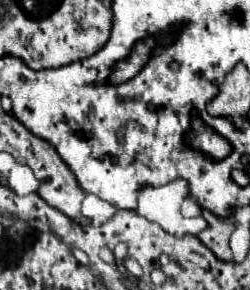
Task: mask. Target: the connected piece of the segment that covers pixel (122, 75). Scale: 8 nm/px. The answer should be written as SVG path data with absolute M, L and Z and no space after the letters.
M148 38L144 42L138 42L136 48L134 48L134 52L132 52L132 56L128 60L116 64L114 76L110 76L110 82L112 84L122 84L122 82L134 78L140 72L140 68L146 64L148 54L150 54L152 48L154 48L154 38Z

